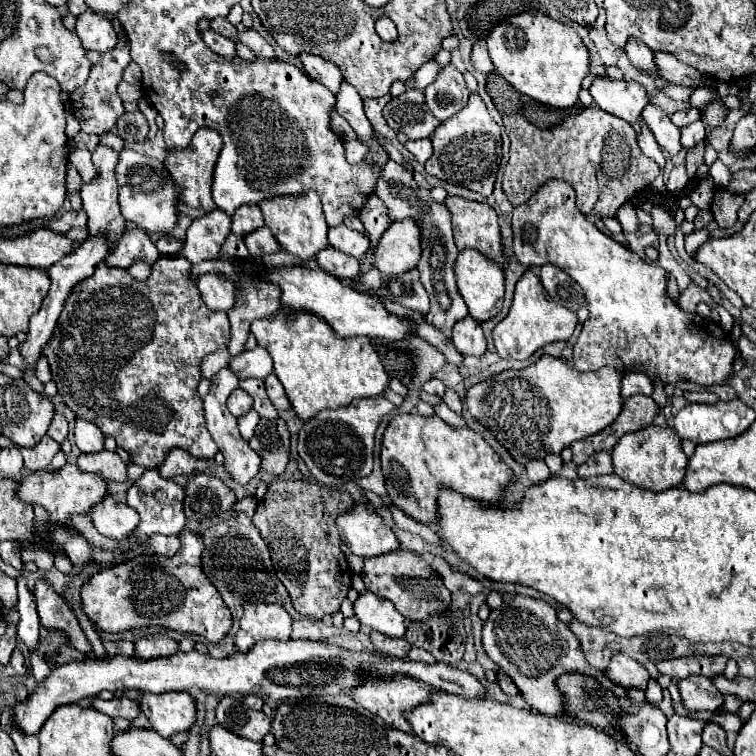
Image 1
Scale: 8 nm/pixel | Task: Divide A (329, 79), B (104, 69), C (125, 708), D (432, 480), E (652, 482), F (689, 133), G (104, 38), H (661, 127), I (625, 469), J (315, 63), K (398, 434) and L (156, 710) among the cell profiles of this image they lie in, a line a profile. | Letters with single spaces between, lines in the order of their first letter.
A J
B
C
D K
E I
F
G
H
L

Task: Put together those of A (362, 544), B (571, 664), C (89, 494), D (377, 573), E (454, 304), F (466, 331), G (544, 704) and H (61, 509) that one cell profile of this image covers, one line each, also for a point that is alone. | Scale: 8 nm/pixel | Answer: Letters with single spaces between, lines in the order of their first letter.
A
B G
C H
D
E
F

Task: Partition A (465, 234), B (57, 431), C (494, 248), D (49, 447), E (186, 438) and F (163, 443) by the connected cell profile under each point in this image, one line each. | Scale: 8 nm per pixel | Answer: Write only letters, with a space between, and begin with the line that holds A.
A C
B
D
E F

